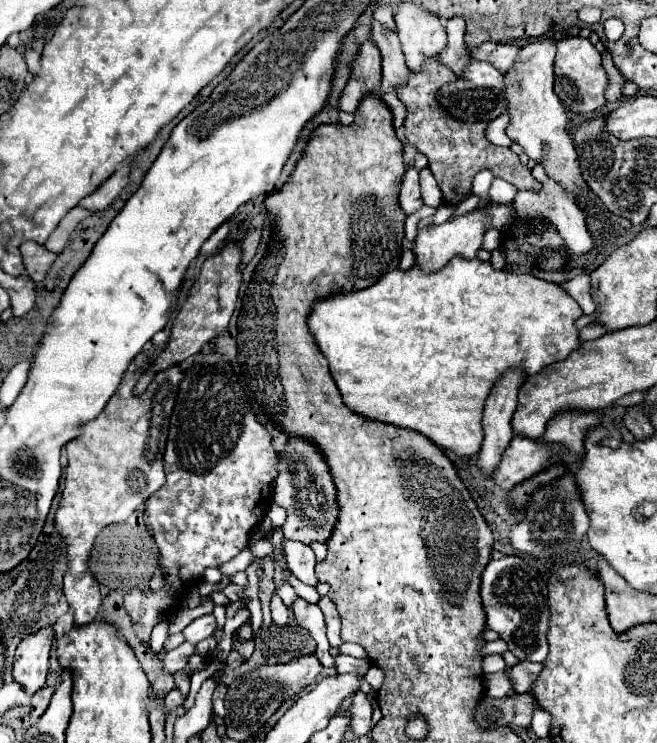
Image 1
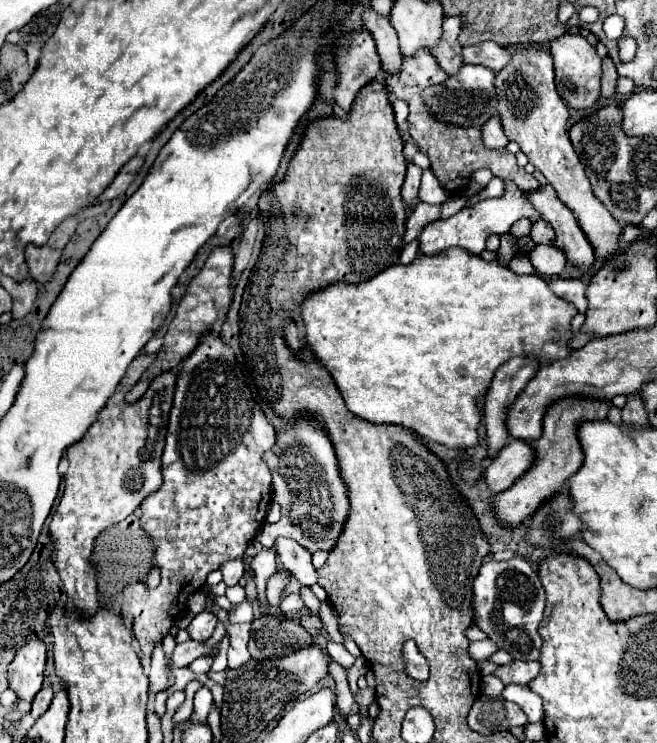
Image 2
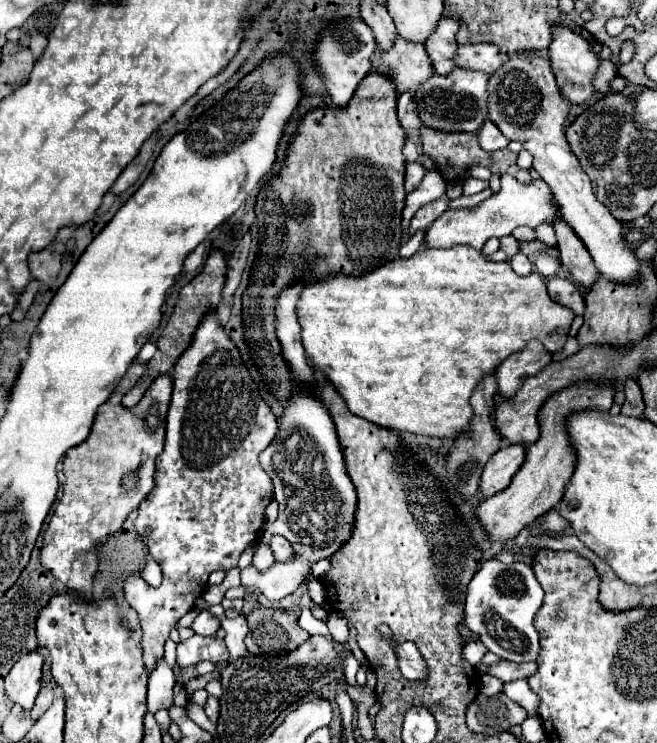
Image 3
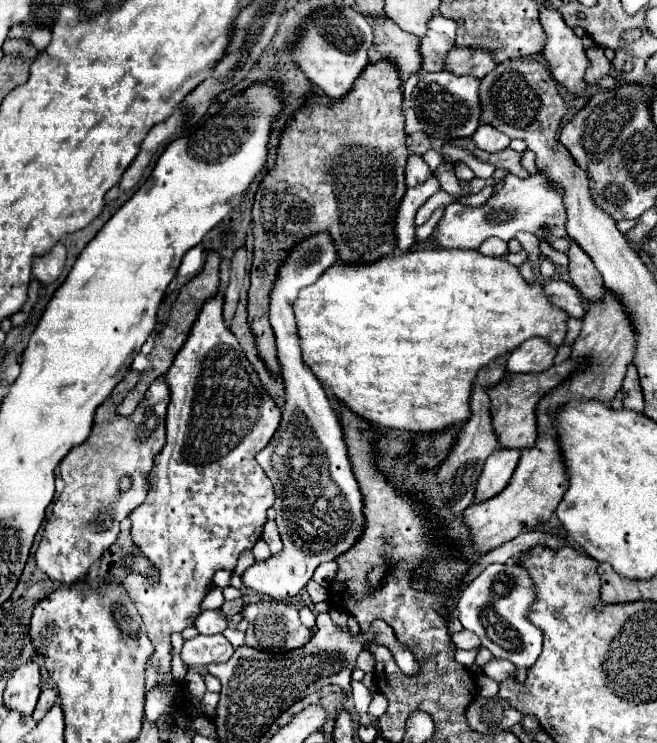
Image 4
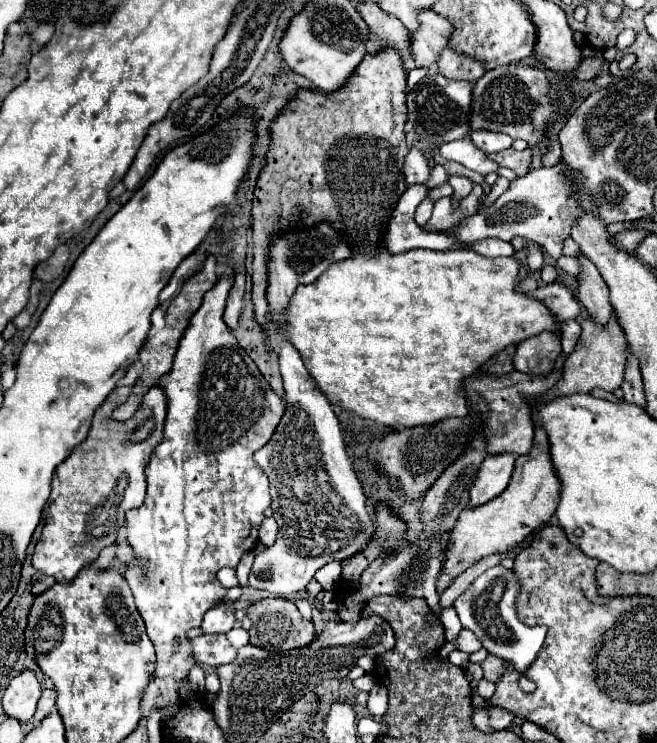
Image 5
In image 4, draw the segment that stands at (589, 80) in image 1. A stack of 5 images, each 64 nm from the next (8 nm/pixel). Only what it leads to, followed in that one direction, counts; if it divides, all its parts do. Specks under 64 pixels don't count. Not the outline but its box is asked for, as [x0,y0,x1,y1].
[540,8,590,96]

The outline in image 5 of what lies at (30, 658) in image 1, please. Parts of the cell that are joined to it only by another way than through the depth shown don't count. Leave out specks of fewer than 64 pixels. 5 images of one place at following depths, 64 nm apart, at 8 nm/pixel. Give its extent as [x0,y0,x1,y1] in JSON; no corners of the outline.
[2,670,40,722]

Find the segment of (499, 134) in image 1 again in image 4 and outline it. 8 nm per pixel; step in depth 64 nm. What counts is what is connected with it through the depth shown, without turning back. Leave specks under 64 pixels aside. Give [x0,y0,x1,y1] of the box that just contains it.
[472,124,510,152]

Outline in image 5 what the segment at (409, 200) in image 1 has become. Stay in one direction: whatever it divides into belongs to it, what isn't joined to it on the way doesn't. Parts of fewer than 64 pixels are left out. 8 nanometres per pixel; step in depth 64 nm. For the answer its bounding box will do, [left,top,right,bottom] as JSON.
[404,148,430,184]

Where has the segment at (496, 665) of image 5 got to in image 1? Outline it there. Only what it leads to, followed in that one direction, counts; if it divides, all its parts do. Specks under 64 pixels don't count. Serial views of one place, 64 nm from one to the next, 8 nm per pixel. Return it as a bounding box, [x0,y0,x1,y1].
[506,662,542,694]

